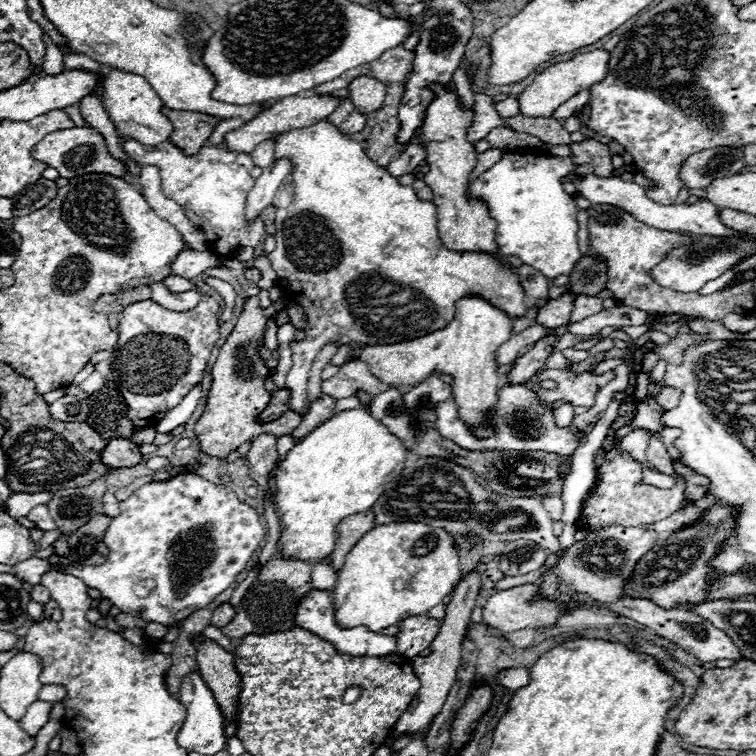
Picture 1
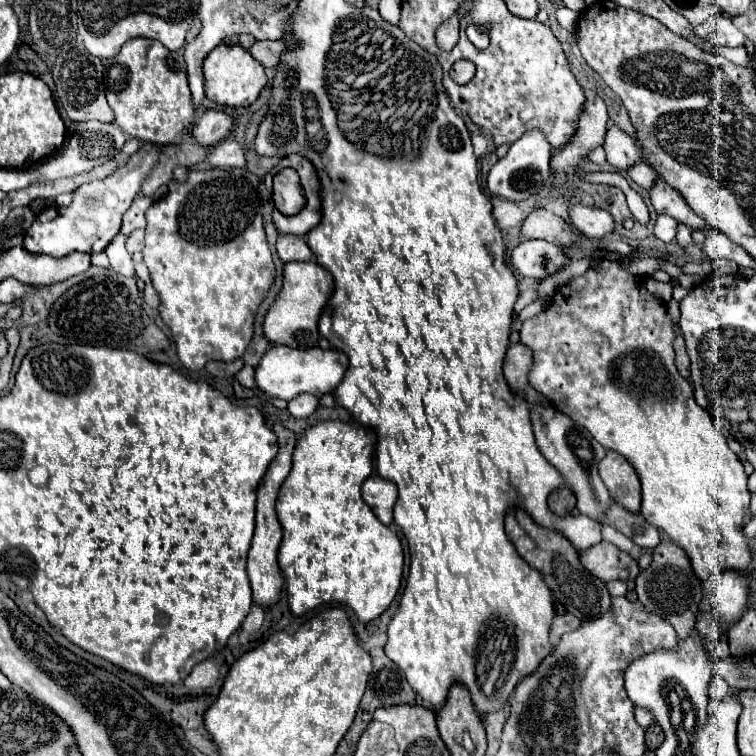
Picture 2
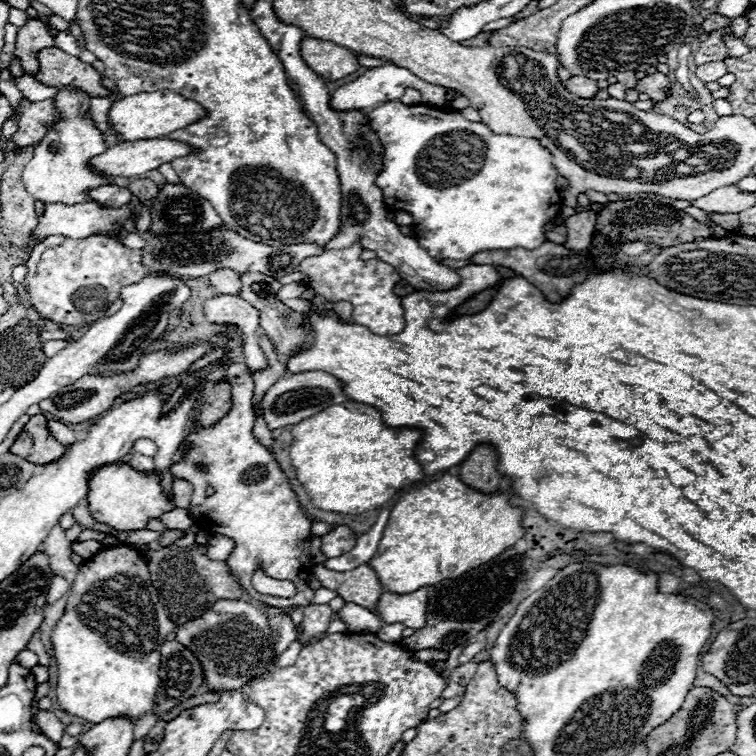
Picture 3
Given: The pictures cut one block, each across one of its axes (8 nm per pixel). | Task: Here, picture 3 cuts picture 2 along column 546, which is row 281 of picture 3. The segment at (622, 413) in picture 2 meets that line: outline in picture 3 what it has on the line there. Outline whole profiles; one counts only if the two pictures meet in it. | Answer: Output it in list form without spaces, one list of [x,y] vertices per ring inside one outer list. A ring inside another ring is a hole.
[[[356,240],[352,246],[342,248],[342,250],[324,250],[322,254],[304,260],[298,266],[298,272],[306,274],[308,276],[306,282],[310,282],[308,288],[324,296],[328,302],[340,302],[340,300],[352,302],[354,324],[366,326],[370,332],[380,334],[380,336],[398,334],[404,330],[402,300],[400,296],[394,294],[394,286],[400,282],[400,274],[380,258],[362,260],[360,258],[362,250],[364,248],[360,240]]]

